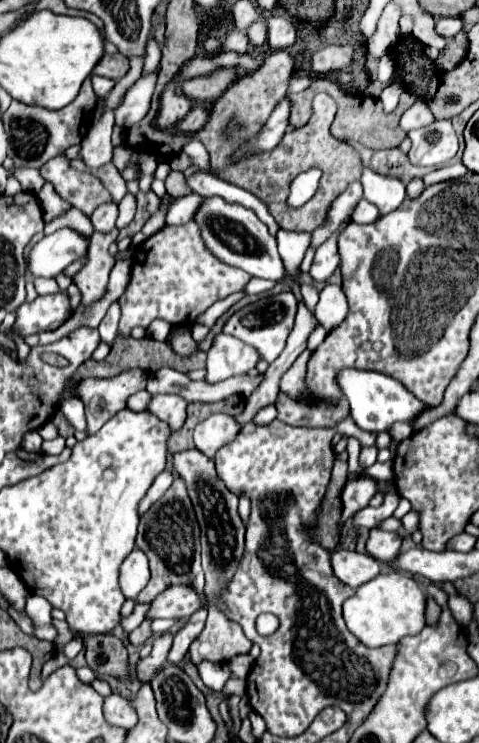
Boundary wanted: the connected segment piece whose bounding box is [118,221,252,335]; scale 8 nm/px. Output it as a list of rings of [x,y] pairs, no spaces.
[[[194,221],[178,227],[166,225],[132,251],[130,283],[118,299],[122,307],[120,333],[130,335],[132,327],[148,327],[154,319],[164,319],[172,325],[192,325],[212,303],[242,291],[250,279],[248,273],[224,265],[224,261],[208,251]]]

